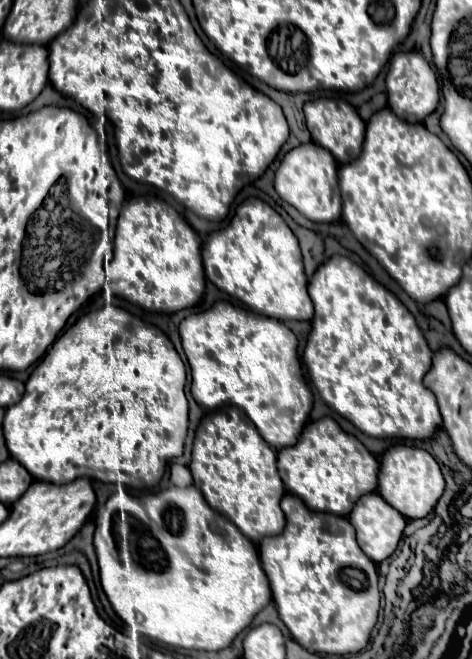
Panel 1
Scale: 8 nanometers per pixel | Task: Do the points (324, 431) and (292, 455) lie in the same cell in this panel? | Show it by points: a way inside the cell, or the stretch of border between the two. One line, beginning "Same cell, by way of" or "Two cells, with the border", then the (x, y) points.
Same cell, by way of (316, 424), (305, 440)

